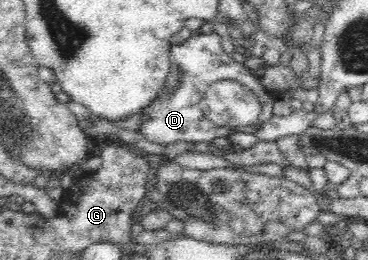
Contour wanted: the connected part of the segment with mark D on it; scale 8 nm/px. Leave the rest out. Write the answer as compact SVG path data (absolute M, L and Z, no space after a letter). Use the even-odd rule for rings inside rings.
M216 33L191 36L180 44L172 45L170 54L170 62L179 66L181 77L172 89L166 88L166 90L163 90L140 113L144 116L144 119L139 132L145 140L164 146L176 142L190 142L192 144L206 142L212 144L215 138L228 137L237 131L255 134L260 125L273 115L275 95L261 86L253 75L253 70L246 67L244 63L234 61L230 54L226 54L222 49L220 37ZM226 79L243 84L259 98L261 113L256 124L246 128L232 129L229 126L216 126L204 116L200 108L200 100L202 100L204 93L214 82Z

